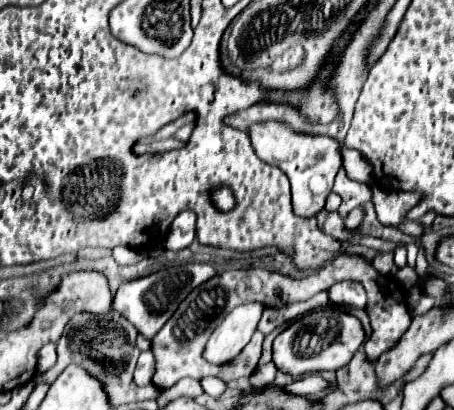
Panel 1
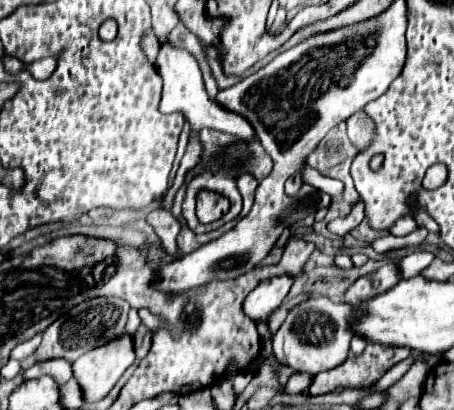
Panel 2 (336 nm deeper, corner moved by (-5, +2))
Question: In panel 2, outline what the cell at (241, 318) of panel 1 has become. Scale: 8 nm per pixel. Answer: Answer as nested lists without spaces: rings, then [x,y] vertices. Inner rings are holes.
[[[275,276],[275,278],[261,280],[259,286],[245,298],[243,312],[253,322],[267,322],[269,316],[285,300],[291,284],[293,284],[291,276]]]

